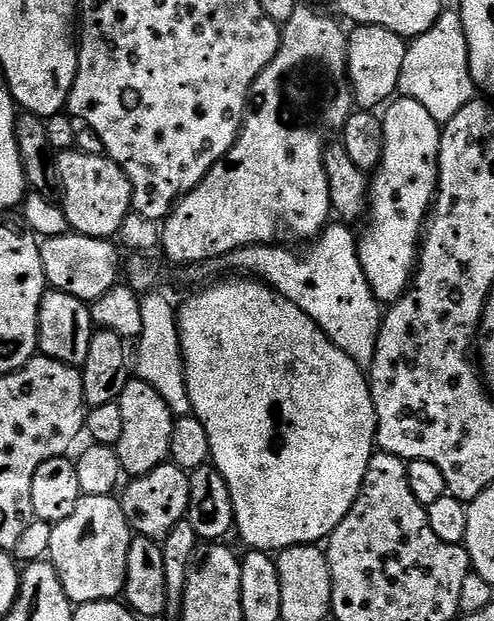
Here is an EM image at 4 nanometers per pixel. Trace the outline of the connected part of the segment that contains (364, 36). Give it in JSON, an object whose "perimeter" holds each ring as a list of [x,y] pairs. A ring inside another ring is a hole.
{"perimeter":[[[356,25],[353,30],[353,33],[351,30],[347,34],[348,83],[352,87],[355,104],[361,110],[376,111],[397,96],[400,88],[400,76],[402,75],[402,63],[406,59],[409,42],[405,38],[399,37],[394,31],[386,31],[386,27],[378,27],[377,25]]]}

